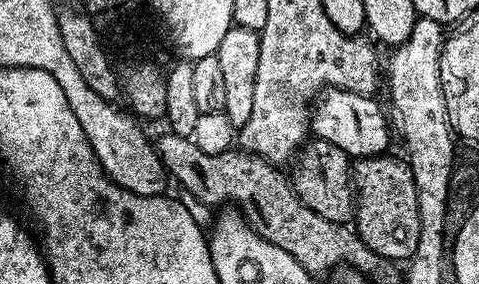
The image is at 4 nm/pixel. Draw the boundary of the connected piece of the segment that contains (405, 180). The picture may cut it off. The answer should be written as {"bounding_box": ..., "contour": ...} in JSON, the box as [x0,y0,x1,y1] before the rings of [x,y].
{"bounding_box":[352,154,420,261],"contour":[[[393,154],[359,159],[352,170],[355,187],[354,226],[365,246],[383,261],[409,261],[420,240],[419,200],[409,161]]]}

